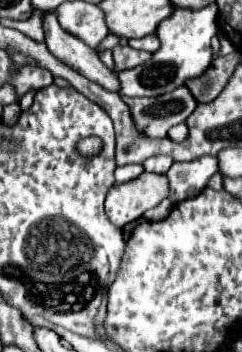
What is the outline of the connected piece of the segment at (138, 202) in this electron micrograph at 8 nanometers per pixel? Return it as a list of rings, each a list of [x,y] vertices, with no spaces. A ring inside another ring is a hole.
[[[143,173],[129,183],[115,183],[105,199],[105,213],[115,227],[137,221],[147,209],[167,197],[167,177]]]

